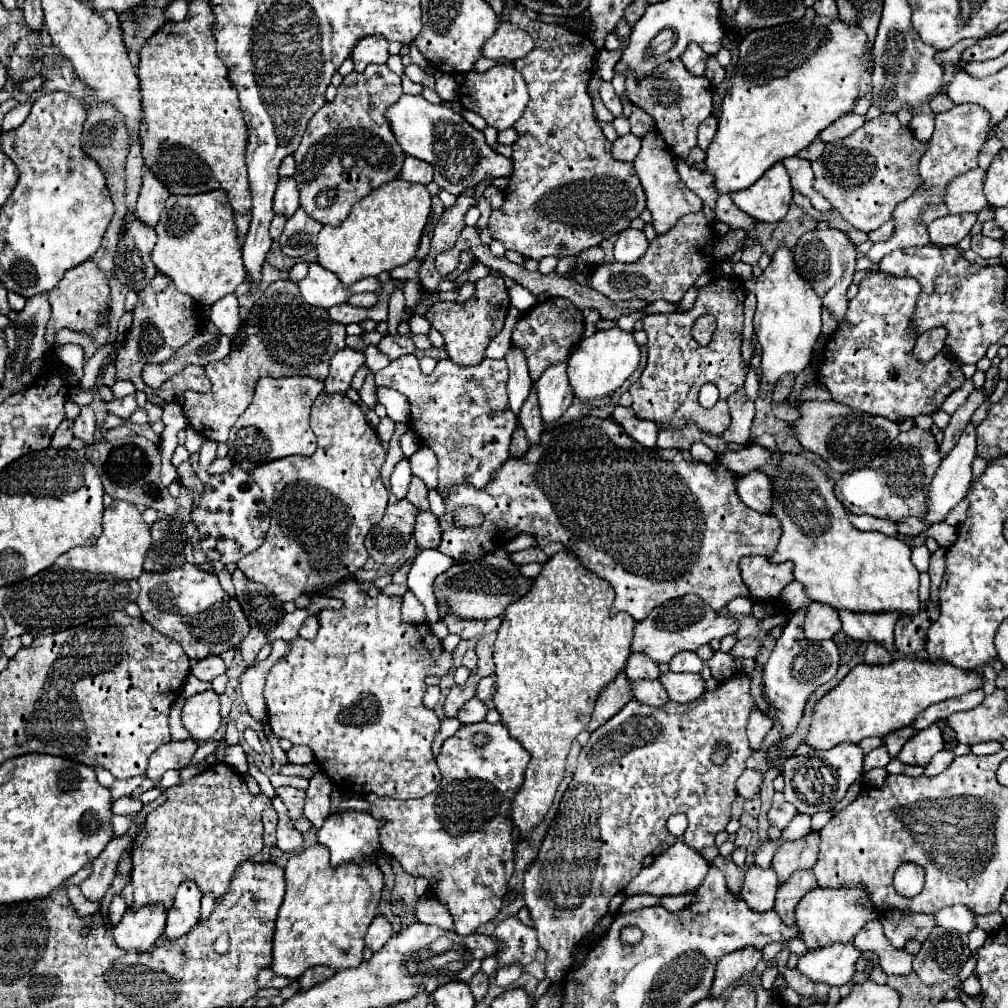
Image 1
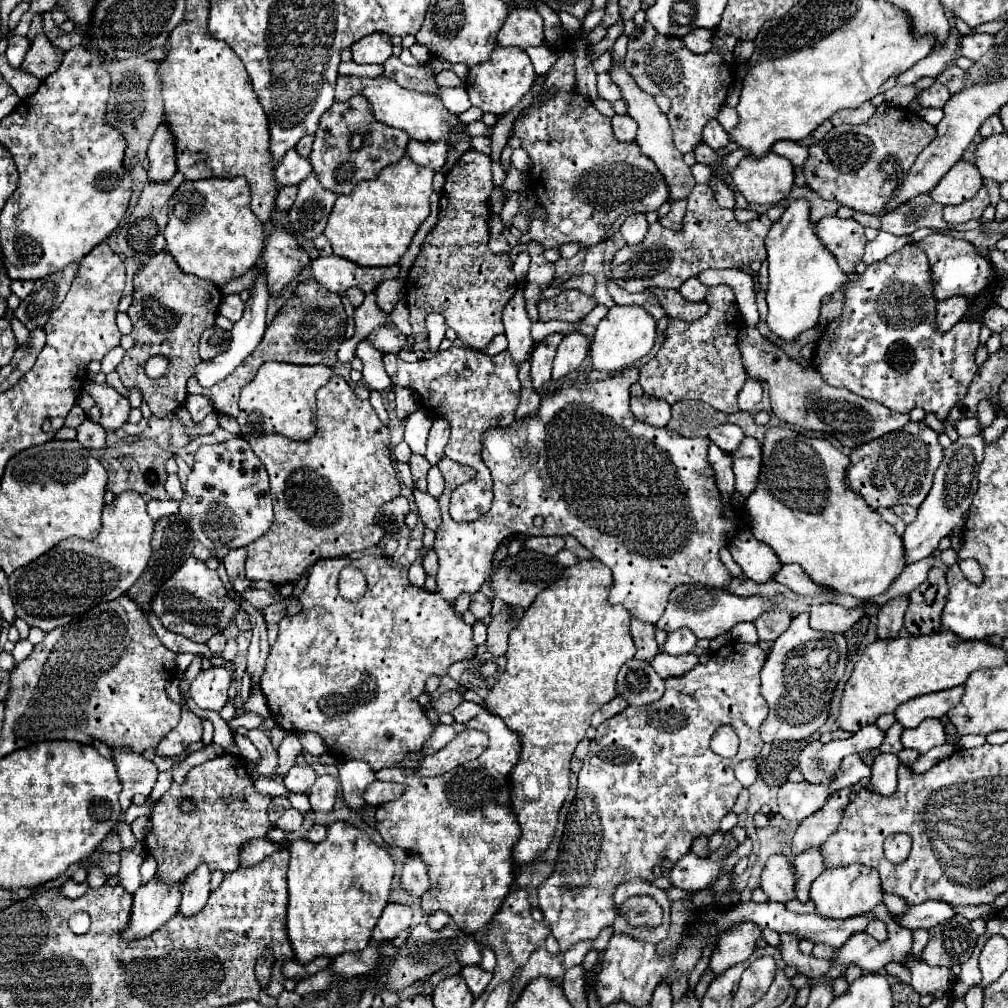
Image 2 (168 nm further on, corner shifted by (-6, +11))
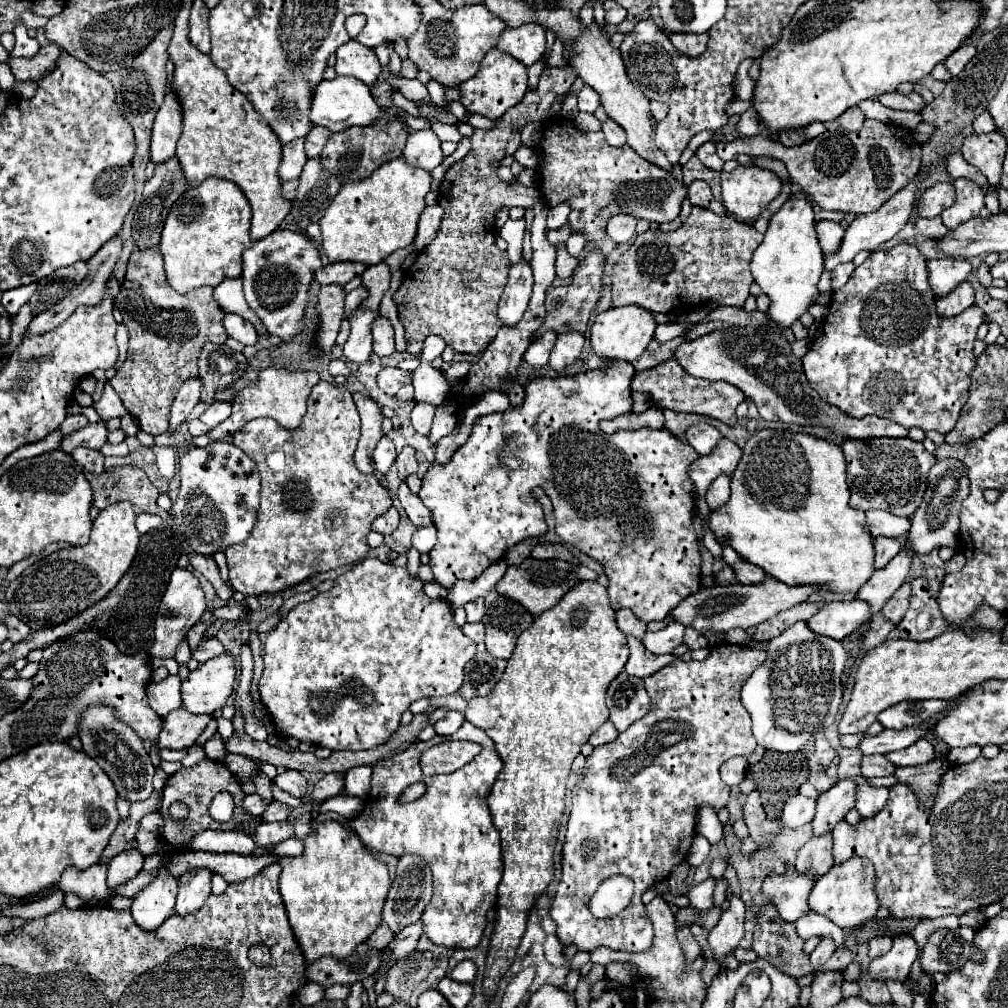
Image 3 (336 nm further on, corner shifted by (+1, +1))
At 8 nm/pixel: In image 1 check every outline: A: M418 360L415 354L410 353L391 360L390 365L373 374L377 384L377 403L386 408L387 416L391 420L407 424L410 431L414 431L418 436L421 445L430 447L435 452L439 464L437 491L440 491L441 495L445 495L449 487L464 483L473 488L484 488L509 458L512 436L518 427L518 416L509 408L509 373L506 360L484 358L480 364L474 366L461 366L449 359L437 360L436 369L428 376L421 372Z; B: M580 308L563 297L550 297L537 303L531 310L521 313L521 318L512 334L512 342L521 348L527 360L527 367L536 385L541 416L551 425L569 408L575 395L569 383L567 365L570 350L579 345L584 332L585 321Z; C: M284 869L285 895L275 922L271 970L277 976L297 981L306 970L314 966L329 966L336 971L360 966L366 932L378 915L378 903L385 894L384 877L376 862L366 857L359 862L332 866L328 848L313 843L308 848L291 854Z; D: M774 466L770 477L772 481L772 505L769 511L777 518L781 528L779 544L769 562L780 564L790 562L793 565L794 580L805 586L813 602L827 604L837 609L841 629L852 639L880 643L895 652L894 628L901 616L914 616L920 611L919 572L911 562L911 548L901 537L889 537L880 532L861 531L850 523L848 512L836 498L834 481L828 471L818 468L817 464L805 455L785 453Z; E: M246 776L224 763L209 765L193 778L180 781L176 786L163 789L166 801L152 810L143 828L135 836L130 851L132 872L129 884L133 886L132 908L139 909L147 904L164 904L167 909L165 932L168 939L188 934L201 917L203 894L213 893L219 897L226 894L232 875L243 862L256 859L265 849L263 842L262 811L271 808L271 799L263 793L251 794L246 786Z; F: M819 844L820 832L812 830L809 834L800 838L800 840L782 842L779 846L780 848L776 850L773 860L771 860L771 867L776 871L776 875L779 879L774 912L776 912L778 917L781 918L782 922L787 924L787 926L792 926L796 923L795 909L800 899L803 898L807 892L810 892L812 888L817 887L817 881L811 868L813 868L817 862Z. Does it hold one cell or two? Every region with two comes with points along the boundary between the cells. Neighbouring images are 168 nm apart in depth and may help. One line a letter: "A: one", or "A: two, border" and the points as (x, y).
A: two, border (377, 385), (385, 385), (396, 389), (405, 397), (409, 411), (408, 424)
B: two, border (567, 361), (562, 360), (552, 363), (534, 382)
C: one
D: two, border (837, 609), (857, 612), (895, 610), (899, 614)
E: two, border (203, 893), (191, 879), (186, 880), (177, 888), (171, 906), (167, 909)
F: two, border (810, 869), (797, 869), (779, 883)

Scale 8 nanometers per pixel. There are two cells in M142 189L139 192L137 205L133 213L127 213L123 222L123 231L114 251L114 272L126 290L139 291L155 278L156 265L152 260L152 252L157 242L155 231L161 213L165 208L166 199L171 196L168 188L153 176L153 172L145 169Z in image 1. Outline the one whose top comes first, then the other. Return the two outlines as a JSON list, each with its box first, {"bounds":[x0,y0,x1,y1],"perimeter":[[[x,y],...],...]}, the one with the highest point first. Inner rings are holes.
[{"bounds":[133,169,171,227],"perimeter":[[[145,169],[141,188],[133,213],[148,227],[156,227],[165,208],[166,199],[171,196],[171,193],[149,169]]]},{"bounds":[114,213,157,291],"perimeter":[[[127,213],[114,251],[114,272],[126,290],[139,291],[155,278],[152,252],[157,242],[155,227],[148,227],[134,213]]]}]

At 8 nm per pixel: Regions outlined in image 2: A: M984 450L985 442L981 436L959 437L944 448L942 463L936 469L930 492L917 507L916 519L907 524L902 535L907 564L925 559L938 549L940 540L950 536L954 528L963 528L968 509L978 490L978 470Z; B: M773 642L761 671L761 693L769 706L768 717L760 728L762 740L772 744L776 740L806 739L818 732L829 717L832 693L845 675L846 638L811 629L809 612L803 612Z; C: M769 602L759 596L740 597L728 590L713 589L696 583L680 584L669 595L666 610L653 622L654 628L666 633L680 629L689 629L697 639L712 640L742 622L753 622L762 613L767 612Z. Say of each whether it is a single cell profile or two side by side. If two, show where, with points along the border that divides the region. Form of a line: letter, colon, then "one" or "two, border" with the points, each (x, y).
A: one
B: one
C: one

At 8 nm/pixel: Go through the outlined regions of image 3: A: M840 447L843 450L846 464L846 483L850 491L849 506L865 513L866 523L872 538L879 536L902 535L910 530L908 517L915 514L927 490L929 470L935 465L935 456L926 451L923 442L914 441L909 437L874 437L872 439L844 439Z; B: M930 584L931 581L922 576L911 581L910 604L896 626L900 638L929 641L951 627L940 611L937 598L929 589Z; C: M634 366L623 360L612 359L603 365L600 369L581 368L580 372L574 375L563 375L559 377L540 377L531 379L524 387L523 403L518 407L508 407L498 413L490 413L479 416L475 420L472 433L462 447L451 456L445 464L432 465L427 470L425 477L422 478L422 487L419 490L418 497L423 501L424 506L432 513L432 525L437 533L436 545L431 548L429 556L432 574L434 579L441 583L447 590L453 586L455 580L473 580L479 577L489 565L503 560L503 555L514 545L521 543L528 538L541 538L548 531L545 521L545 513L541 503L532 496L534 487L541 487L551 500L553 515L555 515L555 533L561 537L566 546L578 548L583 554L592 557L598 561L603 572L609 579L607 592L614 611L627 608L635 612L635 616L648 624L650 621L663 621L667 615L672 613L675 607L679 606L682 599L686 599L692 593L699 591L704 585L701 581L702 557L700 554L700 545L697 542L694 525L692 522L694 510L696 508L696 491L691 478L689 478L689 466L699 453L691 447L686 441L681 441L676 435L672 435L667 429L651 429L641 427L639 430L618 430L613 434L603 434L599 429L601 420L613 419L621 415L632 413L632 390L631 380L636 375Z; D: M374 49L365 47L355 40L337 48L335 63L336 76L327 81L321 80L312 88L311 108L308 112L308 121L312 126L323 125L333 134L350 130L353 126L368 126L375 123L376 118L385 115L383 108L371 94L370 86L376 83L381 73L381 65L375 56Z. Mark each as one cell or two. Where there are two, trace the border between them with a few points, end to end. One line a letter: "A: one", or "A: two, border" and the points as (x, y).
A: two, border (864, 512), (869, 508), (877, 508), (907, 518)
B: one
C: one
D: two, border (336, 75), (354, 76), (369, 86)

